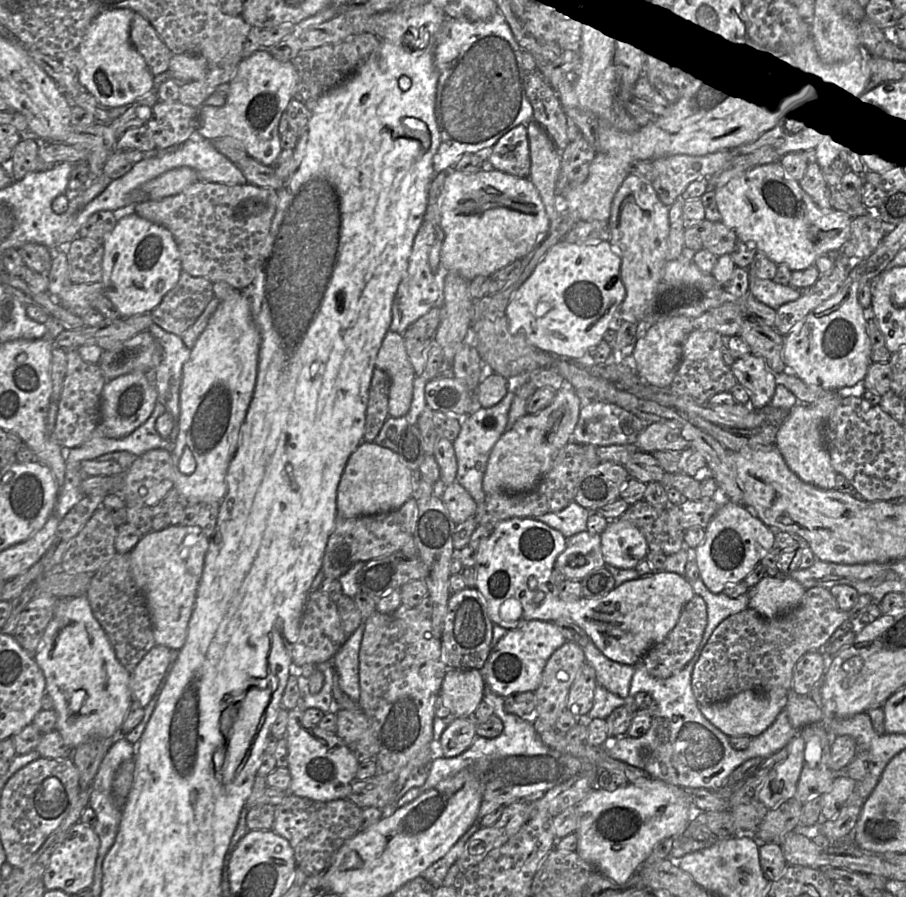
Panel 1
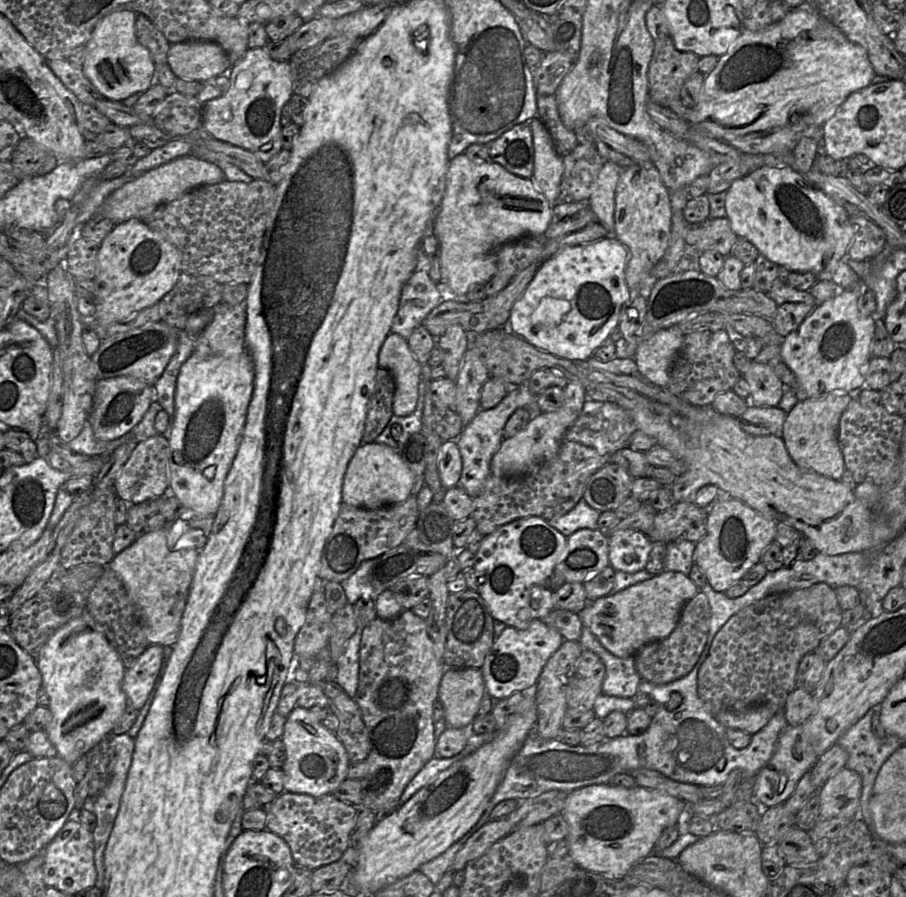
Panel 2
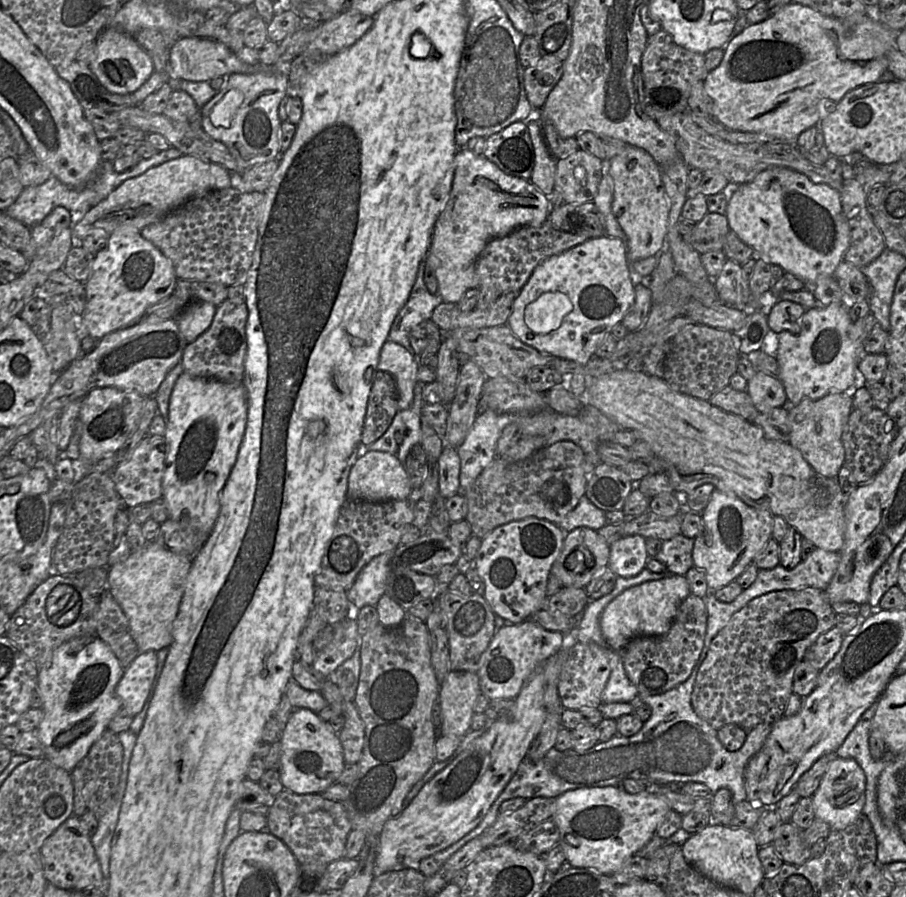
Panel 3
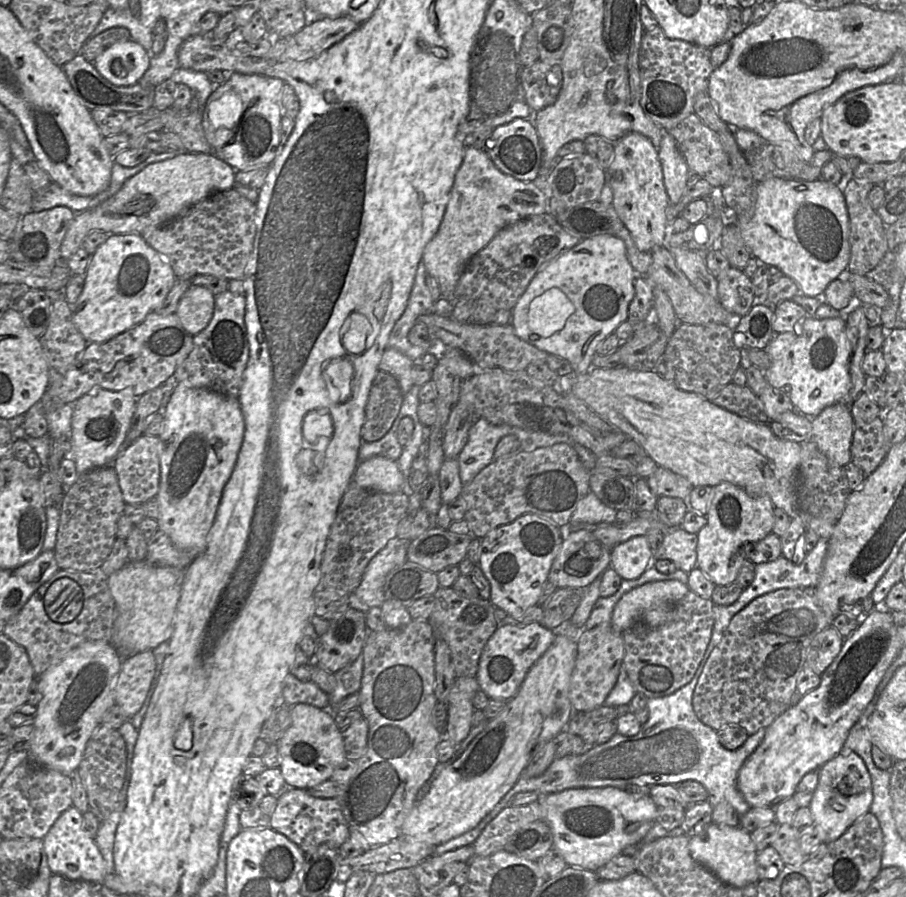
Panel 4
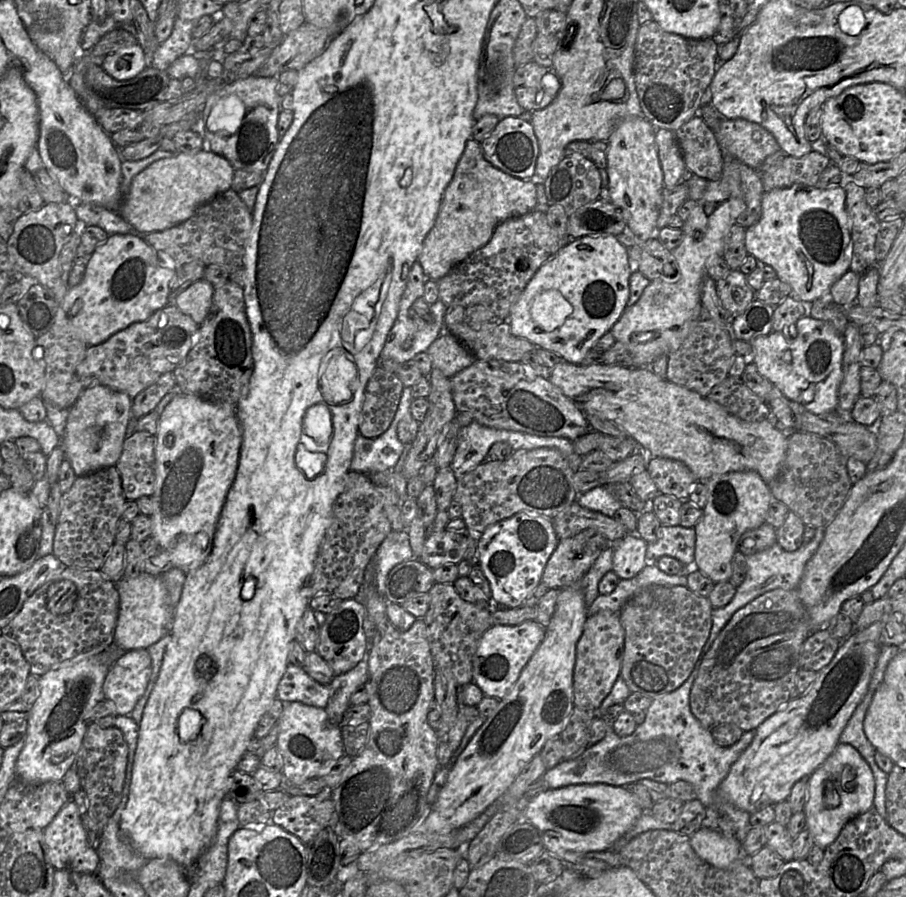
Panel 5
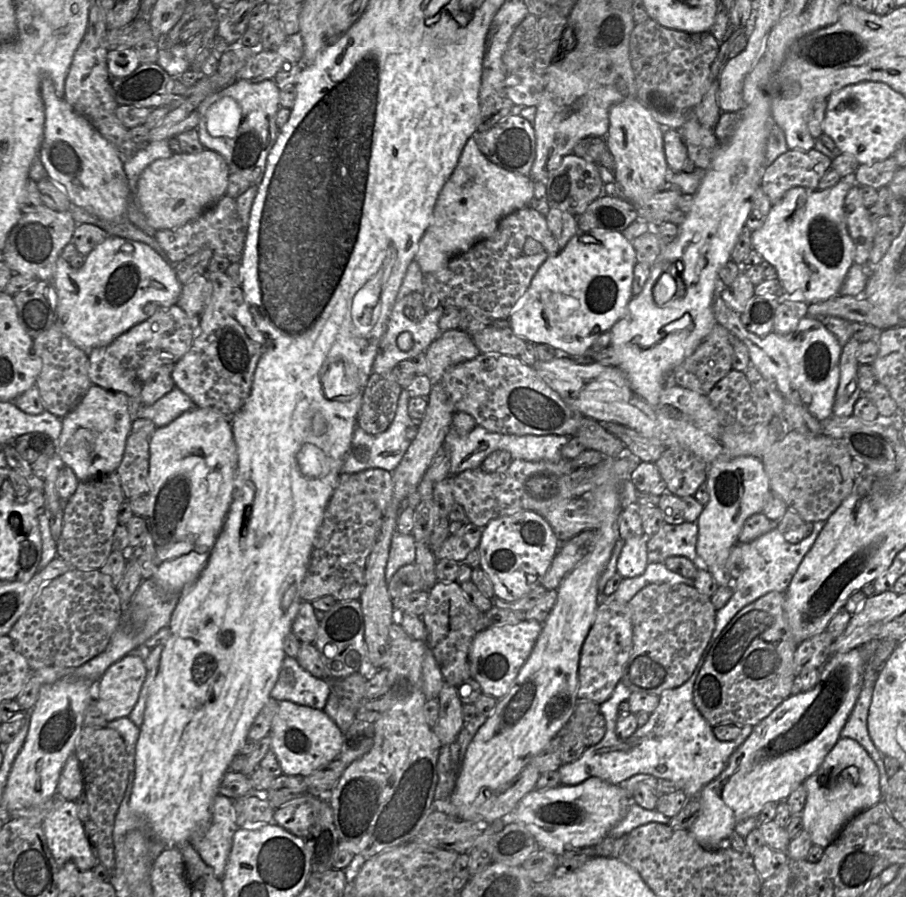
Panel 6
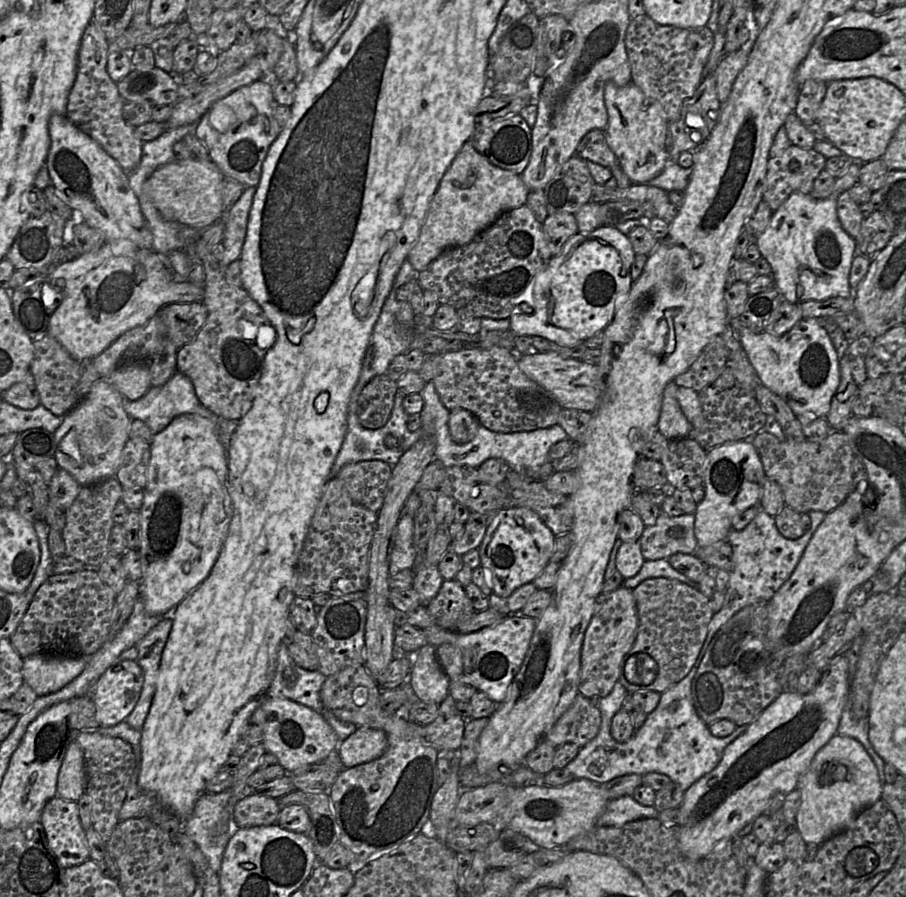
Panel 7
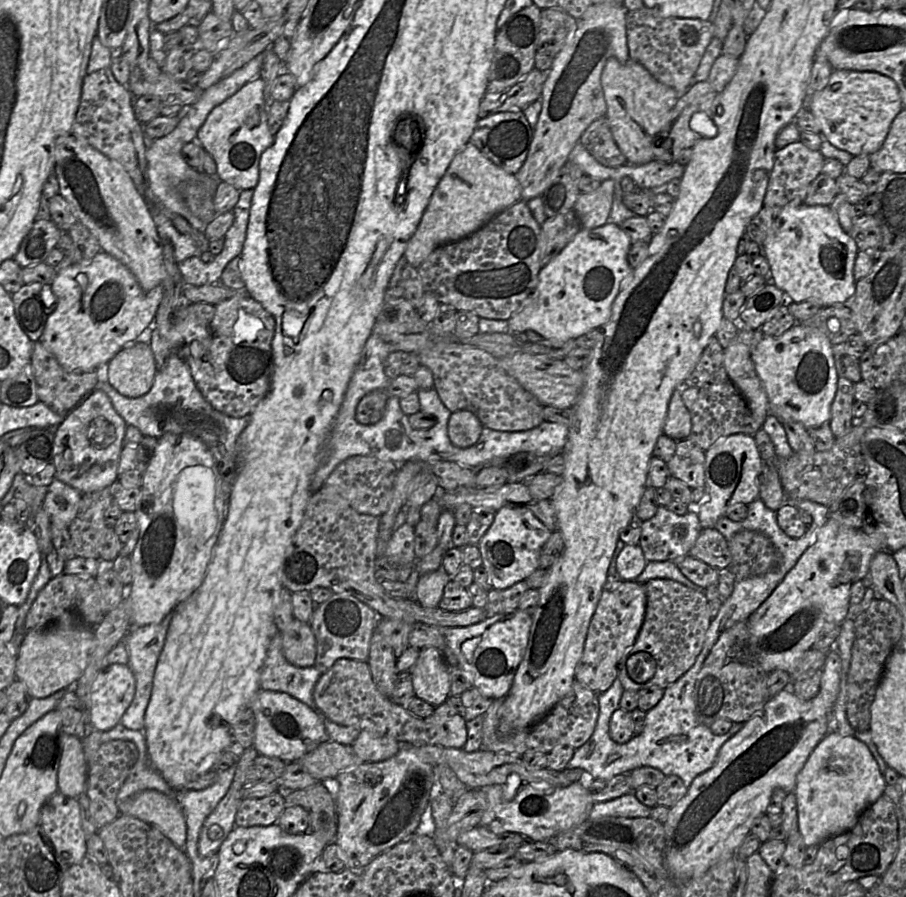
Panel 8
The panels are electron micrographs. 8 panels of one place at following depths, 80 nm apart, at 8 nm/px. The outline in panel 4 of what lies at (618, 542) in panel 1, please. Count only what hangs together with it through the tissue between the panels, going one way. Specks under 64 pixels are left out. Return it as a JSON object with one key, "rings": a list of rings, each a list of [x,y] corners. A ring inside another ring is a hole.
{"rings":[[[634,536],[610,549],[610,567],[623,580],[638,578],[648,567],[652,550],[645,536]]]}

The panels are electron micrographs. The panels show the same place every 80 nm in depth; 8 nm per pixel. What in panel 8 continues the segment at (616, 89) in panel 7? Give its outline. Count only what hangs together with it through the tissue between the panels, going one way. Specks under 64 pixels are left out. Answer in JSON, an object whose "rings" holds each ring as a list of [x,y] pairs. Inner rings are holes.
{"rings":[[[614,57],[608,59],[602,71],[601,85],[610,130],[627,159],[626,164],[642,165],[653,161],[652,141],[670,120],[678,99],[676,91],[657,81],[640,63],[632,60],[620,63]]]}

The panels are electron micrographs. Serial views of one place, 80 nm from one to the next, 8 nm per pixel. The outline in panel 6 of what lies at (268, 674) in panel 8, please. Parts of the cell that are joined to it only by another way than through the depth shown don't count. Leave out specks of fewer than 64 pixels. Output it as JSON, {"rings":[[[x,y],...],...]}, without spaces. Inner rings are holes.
{"rings":[[[285,656],[278,679],[270,692],[270,697],[279,702],[291,701],[299,705],[323,710],[330,692],[331,680],[314,677],[298,664],[296,658]]]}

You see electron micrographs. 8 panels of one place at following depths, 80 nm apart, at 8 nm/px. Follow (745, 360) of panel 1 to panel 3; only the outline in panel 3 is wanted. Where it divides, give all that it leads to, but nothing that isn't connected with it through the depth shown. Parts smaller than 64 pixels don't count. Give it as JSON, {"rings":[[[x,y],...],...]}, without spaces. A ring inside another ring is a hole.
{"rings":[[[758,370],[748,381],[747,392],[760,413],[783,407],[788,401],[785,388],[773,374]]]}

